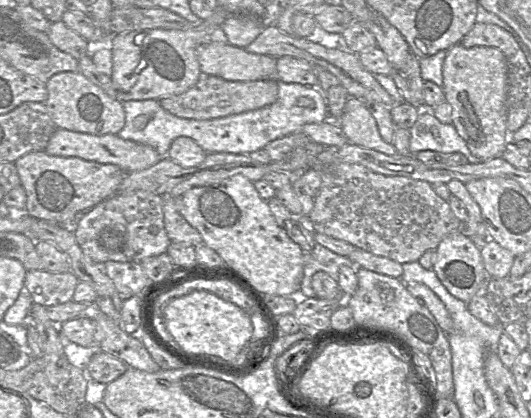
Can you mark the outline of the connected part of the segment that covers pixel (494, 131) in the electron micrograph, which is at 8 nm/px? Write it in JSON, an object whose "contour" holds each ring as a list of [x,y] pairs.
{"contour":[[[460,43],[447,50],[442,66],[445,101],[451,106],[452,124],[472,155],[480,161],[500,156],[509,141],[507,130],[507,61],[495,47],[465,48]]]}

